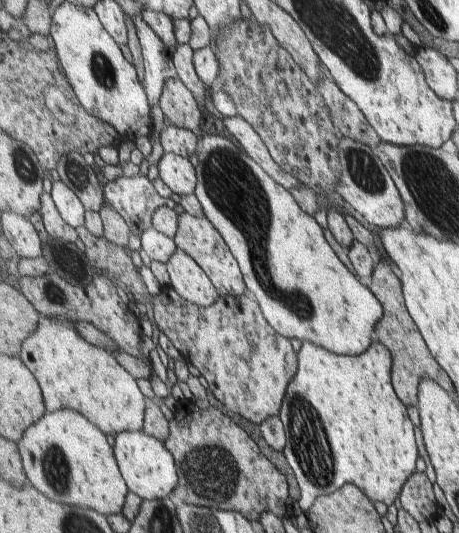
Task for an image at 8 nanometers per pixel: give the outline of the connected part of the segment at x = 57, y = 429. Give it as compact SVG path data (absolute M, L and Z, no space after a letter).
M70 408L54 413L47 411L44 418L29 427L24 439L18 445L20 445L20 453L24 457L24 467L26 467L26 473L30 475L30 481L48 499L54 499L56 503L96 510L107 517L122 514L125 510L126 500L131 489L121 472L114 448L108 443L106 434L100 431L85 415L82 415L82 412Z

